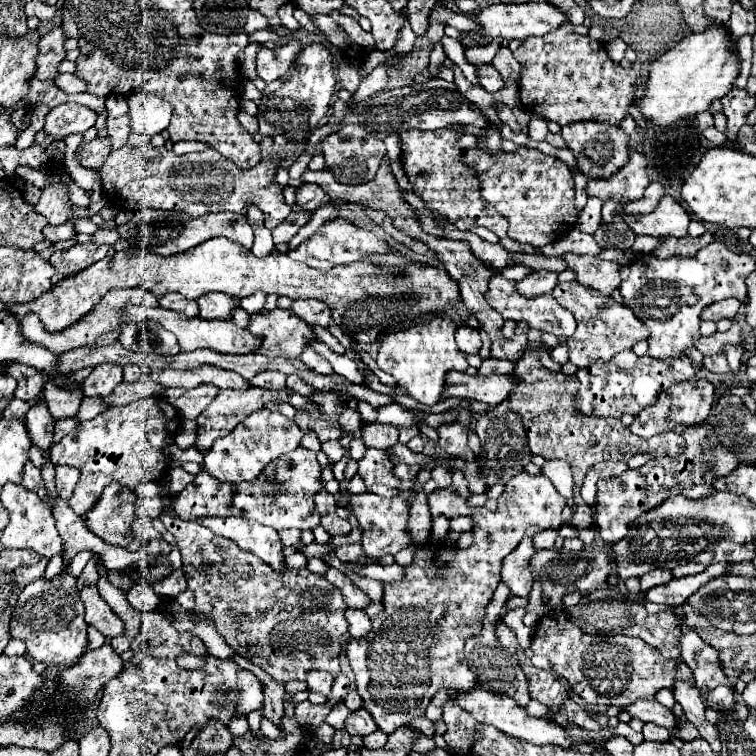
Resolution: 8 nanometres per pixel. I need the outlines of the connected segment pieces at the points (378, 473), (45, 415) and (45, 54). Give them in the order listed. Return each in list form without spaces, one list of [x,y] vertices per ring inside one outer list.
[[[367,449],[367,457],[363,457],[359,461],[359,473],[367,487],[371,487],[375,483],[383,483],[387,487],[397,489],[399,479],[393,477],[391,469],[393,469],[393,465],[389,463],[387,453],[379,451],[379,449]]]
[[[43,397],[41,403],[33,405],[31,411],[25,415],[25,429],[31,435],[35,447],[39,447],[41,451],[47,451],[49,445],[53,443],[53,419],[51,413],[47,411]]]
[[[53,29],[39,41],[39,55],[37,55],[37,79],[53,79],[57,75],[57,65],[65,57],[63,49],[65,35],[61,29]]]

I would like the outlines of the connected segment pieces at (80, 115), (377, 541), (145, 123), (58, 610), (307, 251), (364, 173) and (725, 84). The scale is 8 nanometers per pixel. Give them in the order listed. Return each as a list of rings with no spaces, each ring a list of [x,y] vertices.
[[[65,103],[47,113],[43,131],[47,131],[47,135],[53,139],[67,139],[73,133],[85,133],[89,127],[93,127],[95,119],[95,111],[75,103]]]
[[[361,493],[361,495],[351,497],[351,507],[359,521],[359,527],[363,529],[361,547],[369,557],[379,557],[379,551],[387,551],[387,553],[395,555],[397,551],[401,551],[403,547],[409,545],[409,539],[407,539],[409,505],[405,499],[401,499],[401,497],[383,499],[373,493]]]
[[[135,93],[127,99],[127,103],[131,133],[153,137],[167,129],[169,119],[173,115],[173,107],[165,99],[151,93]]]
[[[63,573],[53,581],[37,579],[29,583],[19,595],[17,607],[11,617],[11,637],[27,645],[27,655],[45,665],[73,667],[87,651],[87,623],[83,619],[83,603],[75,589],[75,577]]]
[[[337,217],[335,221],[325,223],[317,233],[313,233],[305,243],[301,243],[297,249],[289,251],[287,255],[293,257],[295,261],[305,261],[309,257],[315,259],[327,259],[333,265],[341,265],[341,263],[353,263],[353,261],[361,261],[365,259],[369,253],[387,253],[389,247],[385,245],[383,239],[375,237],[371,231],[367,229],[357,229],[353,227],[349,221],[345,221],[343,217]]]
[[[345,123],[337,133],[327,135],[321,141],[321,149],[323,149],[323,155],[325,155],[327,169],[343,185],[361,185],[361,183],[371,181],[377,173],[379,161],[385,155],[385,143],[371,137],[361,125],[353,125],[353,123]]]
[[[711,27],[703,33],[685,35],[673,49],[651,63],[645,95],[639,97],[635,105],[641,117],[651,125],[675,127],[681,119],[707,111],[711,101],[729,93],[737,75],[739,55],[727,51],[725,31]]]

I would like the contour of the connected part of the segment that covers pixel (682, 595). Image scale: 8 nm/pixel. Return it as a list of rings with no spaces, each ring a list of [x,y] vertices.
[[[707,569],[699,575],[693,577],[681,577],[681,579],[671,579],[665,585],[657,585],[649,591],[645,591],[641,595],[643,603],[665,603],[665,605],[673,605],[679,607],[685,603],[685,599],[695,593],[703,583],[707,583],[711,579],[711,573],[707,573]]]

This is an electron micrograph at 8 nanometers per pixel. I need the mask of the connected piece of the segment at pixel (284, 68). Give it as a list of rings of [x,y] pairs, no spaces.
[[[291,37],[287,45],[281,45],[277,49],[261,49],[257,55],[257,77],[265,83],[271,83],[275,79],[285,79],[289,69],[295,65],[297,55],[301,53],[303,43],[297,37]]]

